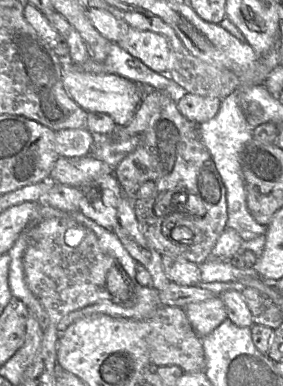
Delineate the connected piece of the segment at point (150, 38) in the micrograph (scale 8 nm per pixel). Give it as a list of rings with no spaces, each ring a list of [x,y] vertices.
[[[130,26],[117,44],[155,72],[166,74],[169,70],[170,50],[164,36]]]

